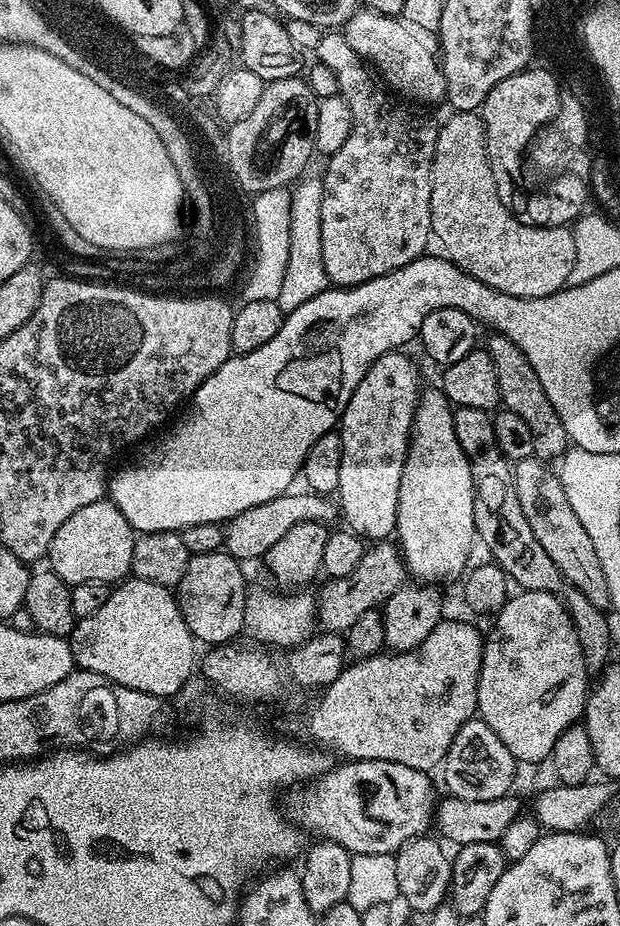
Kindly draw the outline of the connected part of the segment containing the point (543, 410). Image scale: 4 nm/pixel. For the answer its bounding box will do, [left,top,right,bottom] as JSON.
[486,334,570,462]

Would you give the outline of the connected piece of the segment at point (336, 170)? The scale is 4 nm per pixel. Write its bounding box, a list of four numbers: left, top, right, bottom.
[315,30,438,288]

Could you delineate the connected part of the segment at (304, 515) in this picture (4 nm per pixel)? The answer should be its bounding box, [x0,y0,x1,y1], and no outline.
[223,490,338,562]

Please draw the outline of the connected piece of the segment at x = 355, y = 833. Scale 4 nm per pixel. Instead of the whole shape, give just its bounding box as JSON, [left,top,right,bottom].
[286,760,438,856]

